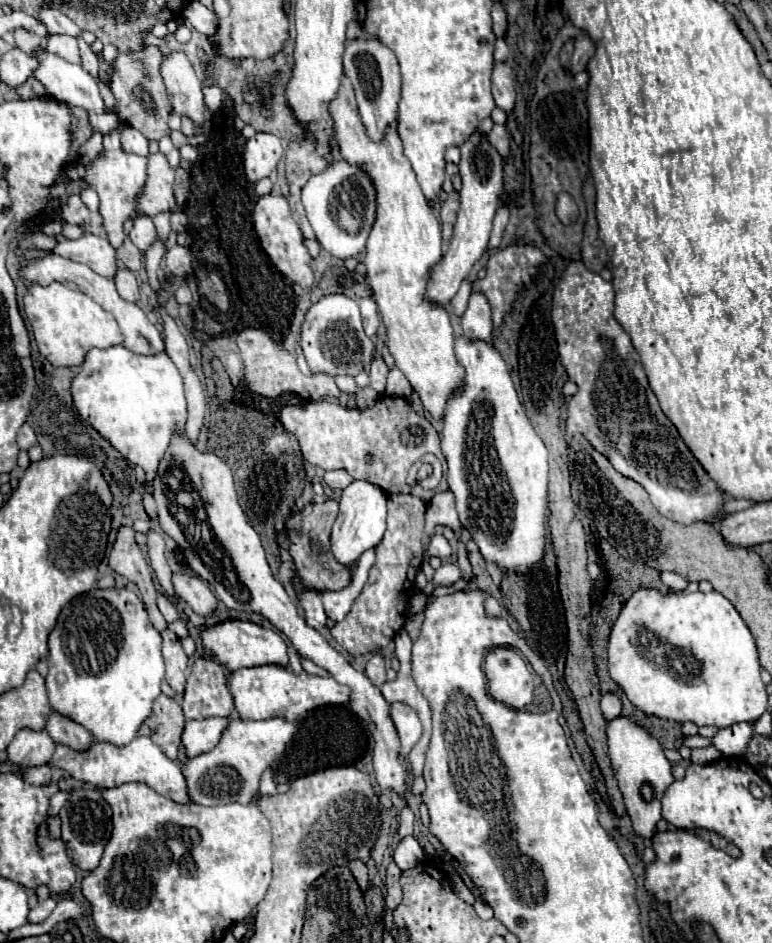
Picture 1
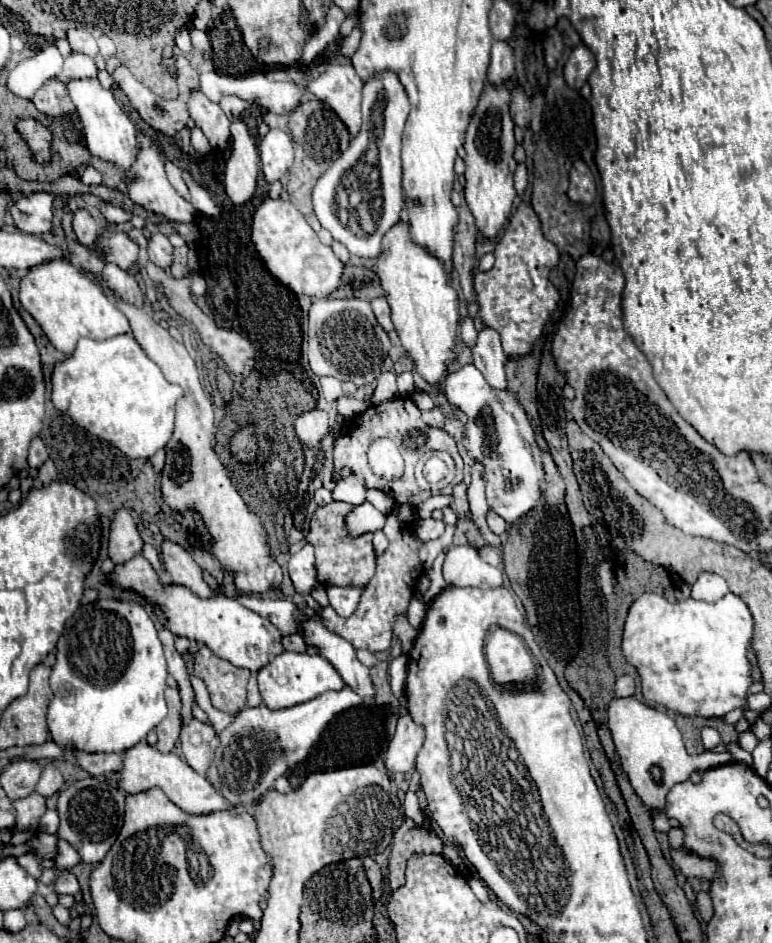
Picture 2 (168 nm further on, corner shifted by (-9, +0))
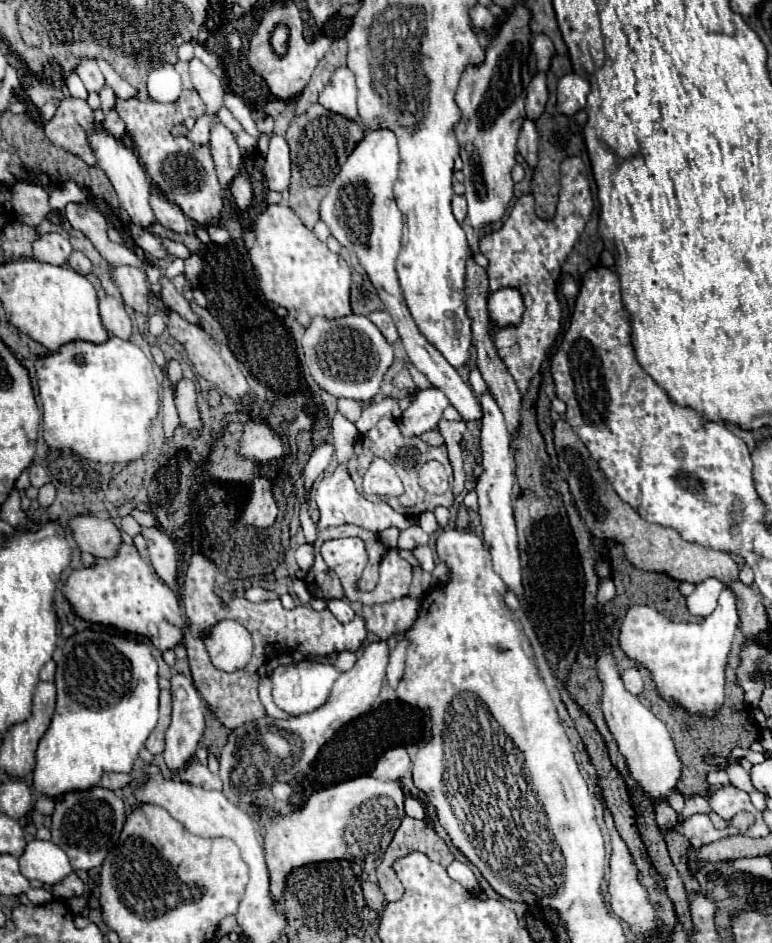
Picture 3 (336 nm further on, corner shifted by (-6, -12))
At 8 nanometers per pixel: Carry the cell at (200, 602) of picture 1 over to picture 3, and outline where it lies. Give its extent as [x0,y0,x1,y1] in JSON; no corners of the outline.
[141,528,177,588]

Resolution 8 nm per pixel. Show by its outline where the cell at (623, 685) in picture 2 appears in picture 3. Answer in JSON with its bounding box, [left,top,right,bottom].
[623,668,643,694]

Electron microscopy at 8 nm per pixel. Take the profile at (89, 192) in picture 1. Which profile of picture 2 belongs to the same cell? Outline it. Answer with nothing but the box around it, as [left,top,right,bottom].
[100,202,130,222]

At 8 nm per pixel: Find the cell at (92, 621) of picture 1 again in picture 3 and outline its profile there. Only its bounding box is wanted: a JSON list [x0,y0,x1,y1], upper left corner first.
[33,630,159,798]

